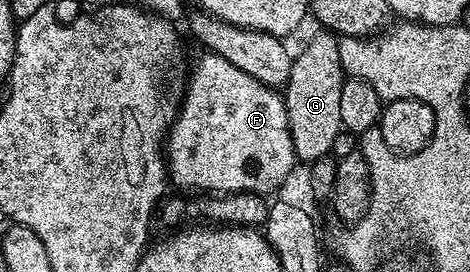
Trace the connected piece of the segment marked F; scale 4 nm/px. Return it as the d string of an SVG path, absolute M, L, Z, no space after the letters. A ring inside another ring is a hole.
M211 51L204 53L205 57L197 64L197 73L192 73L191 83L187 88L187 95L182 103L181 111L173 122L167 137L167 176L181 188L194 188L197 194L228 194L230 192L253 192L257 196L265 196L273 192L293 172L293 164L298 163L296 152L292 148L291 130L288 129L287 110L285 109L285 97L276 88L268 88L263 82L251 78L251 74L243 74L239 66L231 66L227 58Z

